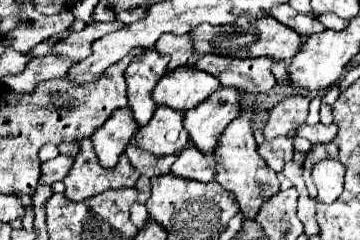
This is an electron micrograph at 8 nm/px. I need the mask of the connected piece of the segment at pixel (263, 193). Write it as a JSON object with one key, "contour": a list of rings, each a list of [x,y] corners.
{"contour":[[[253,107],[241,109],[239,115],[225,127],[223,135],[219,137],[219,145],[215,149],[215,163],[217,163],[215,181],[237,197],[245,219],[253,219],[261,203],[279,191],[277,175],[271,169],[267,169],[263,157],[257,153],[257,143],[253,137],[253,115],[255,113],[257,111]]]}

